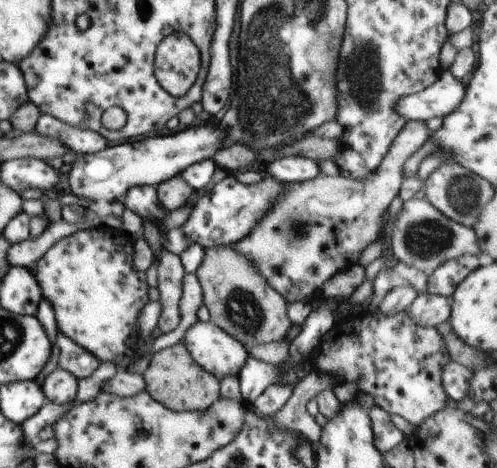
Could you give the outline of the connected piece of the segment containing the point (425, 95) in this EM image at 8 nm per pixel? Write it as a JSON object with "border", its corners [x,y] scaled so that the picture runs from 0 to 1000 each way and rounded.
{"border":[[[895,152],[875,179],[803,214],[793,237],[813,248],[819,259],[837,256],[855,263],[873,248],[895,252],[928,222],[936,199],[938,184],[907,154]]]}

